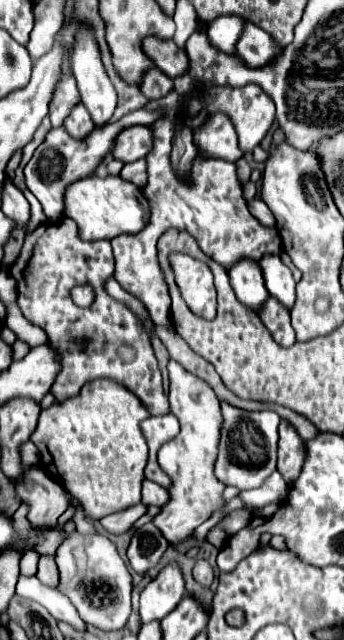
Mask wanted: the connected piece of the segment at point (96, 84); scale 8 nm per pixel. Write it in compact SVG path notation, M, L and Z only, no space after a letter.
M80 24L80 28L78 28L76 42L74 42L74 48L72 48L72 54L70 54L70 66L72 66L72 74L76 78L80 96L82 96L82 104L90 112L90 118L92 118L94 126L98 126L98 128L104 126L110 120L110 116L114 114L116 92L114 92L112 82L110 82L110 78L108 78L108 74L106 74L106 70L102 66L98 44L94 42L94 36L90 34L90 30L84 24Z

